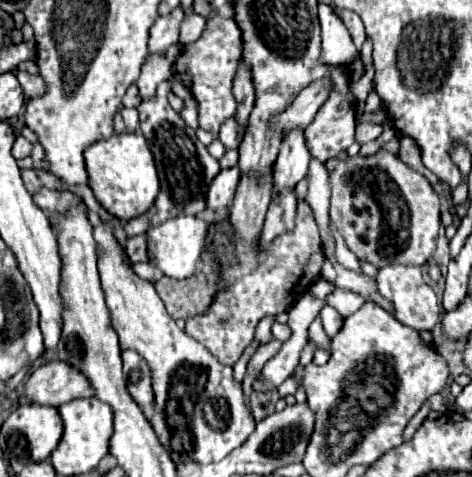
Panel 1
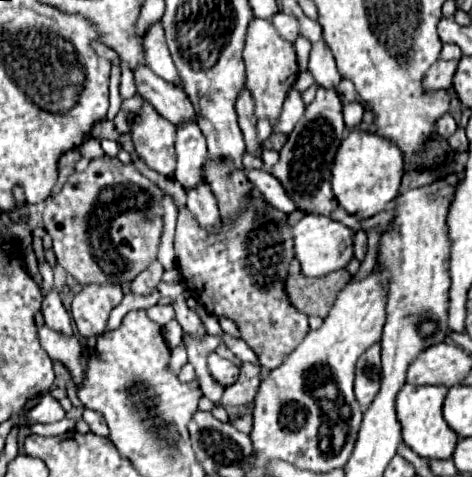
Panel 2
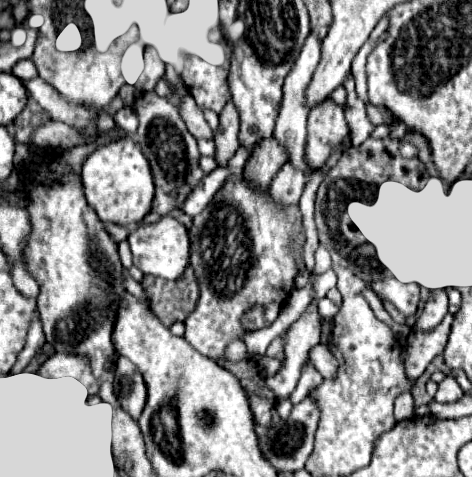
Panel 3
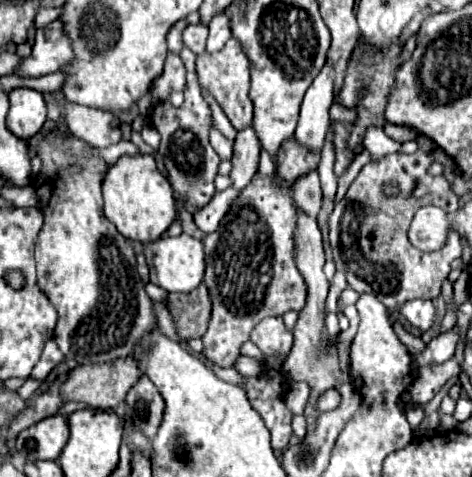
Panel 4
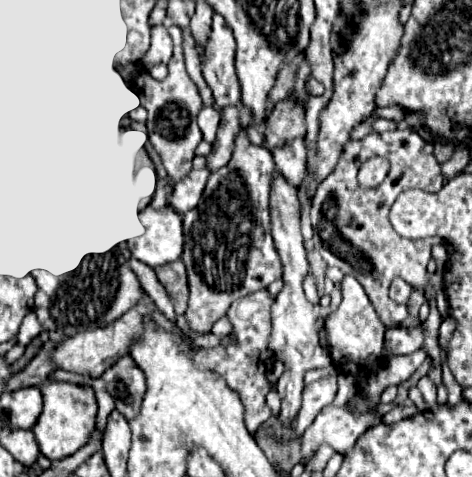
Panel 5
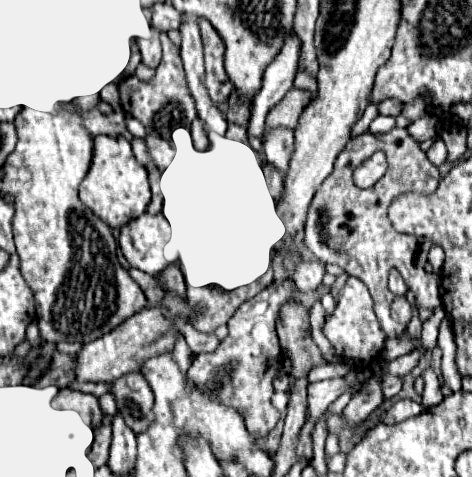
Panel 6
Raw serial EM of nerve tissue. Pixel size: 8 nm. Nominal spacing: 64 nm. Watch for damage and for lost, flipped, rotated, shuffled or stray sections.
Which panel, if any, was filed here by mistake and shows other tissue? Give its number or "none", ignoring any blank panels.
none

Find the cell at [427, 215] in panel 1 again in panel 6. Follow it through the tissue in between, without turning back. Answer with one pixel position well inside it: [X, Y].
[348, 227]

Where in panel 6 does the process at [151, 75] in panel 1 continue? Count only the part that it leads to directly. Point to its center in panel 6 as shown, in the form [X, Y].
[149, 45]

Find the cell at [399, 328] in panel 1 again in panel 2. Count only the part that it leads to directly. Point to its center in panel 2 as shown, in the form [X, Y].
[127, 380]

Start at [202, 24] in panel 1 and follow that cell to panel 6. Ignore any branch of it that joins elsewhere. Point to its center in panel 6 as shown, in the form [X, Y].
[166, 17]

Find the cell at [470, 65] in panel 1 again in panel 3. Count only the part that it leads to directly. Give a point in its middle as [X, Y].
[445, 71]

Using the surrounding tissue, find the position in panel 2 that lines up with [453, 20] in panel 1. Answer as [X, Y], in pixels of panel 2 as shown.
[20, 45]

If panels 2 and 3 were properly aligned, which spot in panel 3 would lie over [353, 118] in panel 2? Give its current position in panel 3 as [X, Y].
[127, 126]

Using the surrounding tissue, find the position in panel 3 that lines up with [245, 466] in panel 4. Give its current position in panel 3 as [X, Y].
[229, 449]

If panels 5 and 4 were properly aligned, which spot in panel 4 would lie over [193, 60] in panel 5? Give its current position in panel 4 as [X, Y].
[206, 84]

